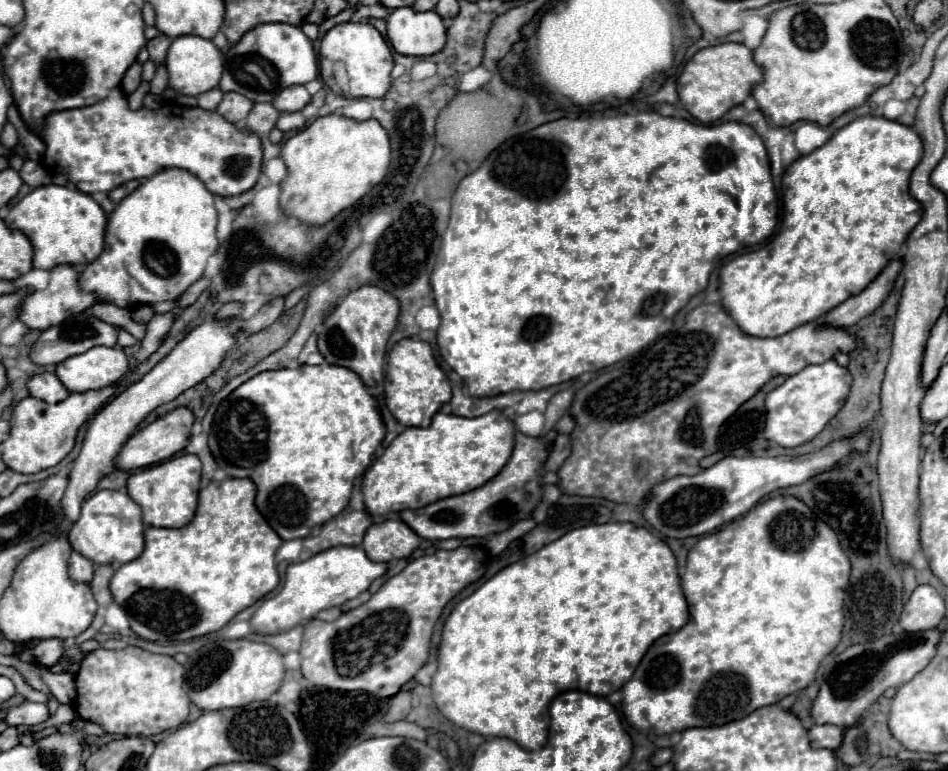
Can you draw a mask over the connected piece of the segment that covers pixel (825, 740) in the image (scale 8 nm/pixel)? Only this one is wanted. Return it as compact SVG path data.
M824 724L824 726L812 726L808 730L808 738L812 748L828 748L828 750L836 750L842 744L842 736L844 730L832 724Z

